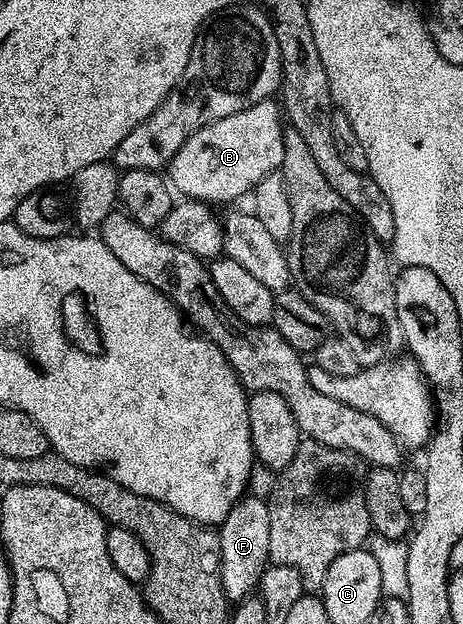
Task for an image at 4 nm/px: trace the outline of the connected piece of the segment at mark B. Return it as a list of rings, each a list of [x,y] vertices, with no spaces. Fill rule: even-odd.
[[[274,100],[257,102],[232,116],[209,122],[176,152],[168,167],[168,181],[186,200],[234,202],[253,191],[264,176],[275,173],[284,160],[284,114]]]

